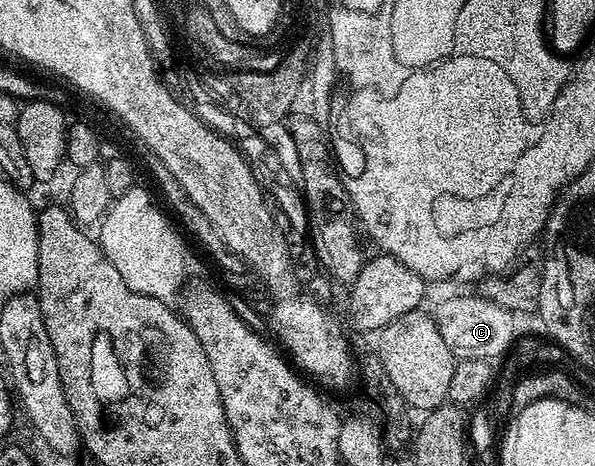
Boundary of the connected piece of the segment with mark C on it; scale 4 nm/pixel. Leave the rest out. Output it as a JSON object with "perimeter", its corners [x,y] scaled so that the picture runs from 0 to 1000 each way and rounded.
{"perimeter":[[[773,631],[768,639],[753,639],[729,665],[736,712],[743,712],[743,732],[768,773],[778,768],[832,773],[834,766],[839,770],[859,751],[871,725],[869,676],[824,644],[793,631]]]}

